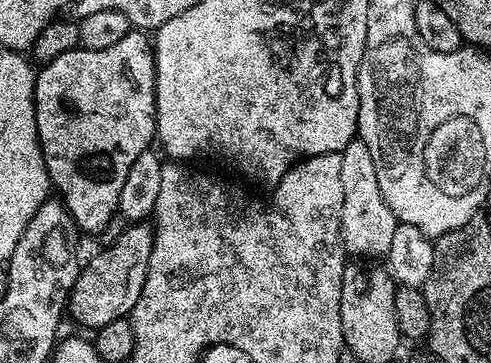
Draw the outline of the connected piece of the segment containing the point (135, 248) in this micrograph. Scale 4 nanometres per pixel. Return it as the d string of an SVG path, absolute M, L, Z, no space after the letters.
M130 224L112 246L103 247L82 269L71 294L68 295L67 313L84 326L99 328L110 320L128 318L131 310L141 305L144 285L150 268L150 252L154 248L154 230L148 224Z

